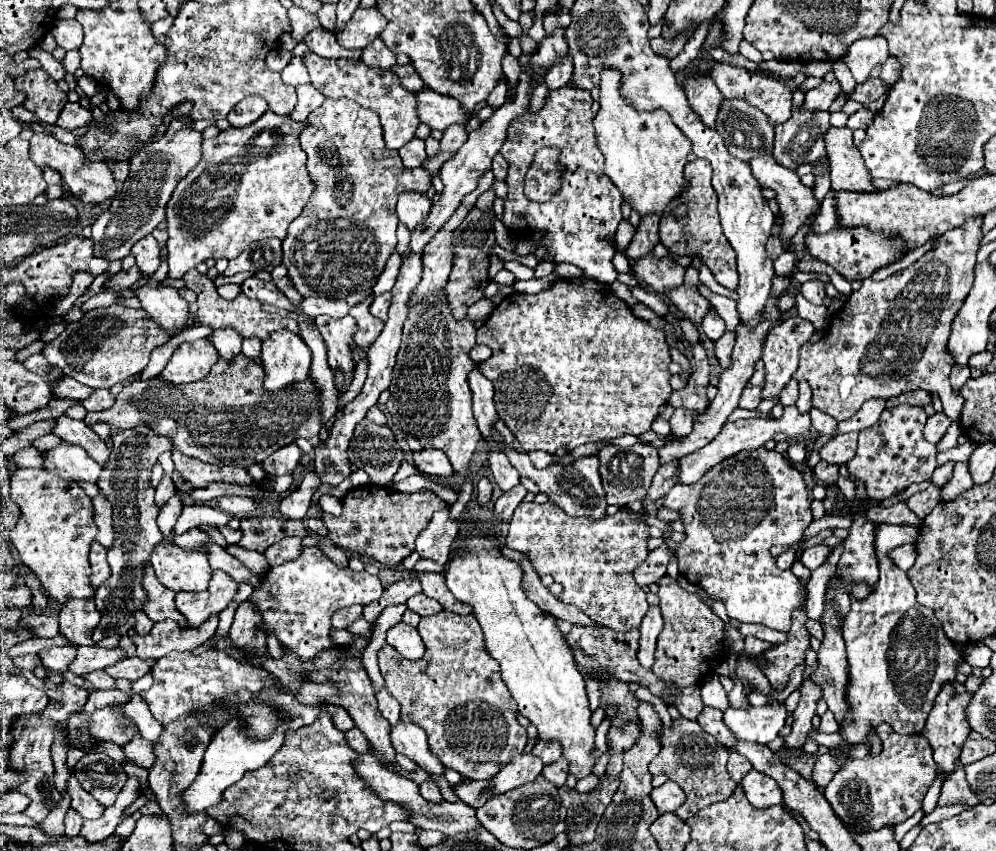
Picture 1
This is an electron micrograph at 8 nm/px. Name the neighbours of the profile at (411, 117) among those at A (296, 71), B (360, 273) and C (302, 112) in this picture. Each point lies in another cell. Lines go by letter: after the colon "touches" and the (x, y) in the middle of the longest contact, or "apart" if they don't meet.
A: touches (307, 69)
B: touches (369, 109)
C: touches (318, 90)

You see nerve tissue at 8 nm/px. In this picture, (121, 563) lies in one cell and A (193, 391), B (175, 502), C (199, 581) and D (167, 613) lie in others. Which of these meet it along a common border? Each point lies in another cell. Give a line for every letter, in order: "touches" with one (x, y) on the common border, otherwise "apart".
A: touches (150, 430)
B: touches (158, 526)
C: touches (153, 548)
D: touches (141, 585)

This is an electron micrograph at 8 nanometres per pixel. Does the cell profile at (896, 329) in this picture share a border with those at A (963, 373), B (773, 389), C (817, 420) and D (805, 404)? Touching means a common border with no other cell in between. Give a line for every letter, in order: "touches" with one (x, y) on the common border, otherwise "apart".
A: touches (950, 381)
B: touches (798, 358)
C: touches (825, 413)
D: touches (810, 390)

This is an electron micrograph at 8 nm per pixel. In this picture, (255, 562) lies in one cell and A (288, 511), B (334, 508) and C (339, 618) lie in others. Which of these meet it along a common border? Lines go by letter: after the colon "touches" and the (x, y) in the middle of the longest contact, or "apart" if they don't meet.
A: apart
B: apart
C: apart

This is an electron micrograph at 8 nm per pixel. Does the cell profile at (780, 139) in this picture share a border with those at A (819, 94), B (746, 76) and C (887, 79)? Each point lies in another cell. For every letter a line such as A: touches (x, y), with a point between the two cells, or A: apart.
A: touches (815, 110)
B: touches (785, 120)
C: apart

